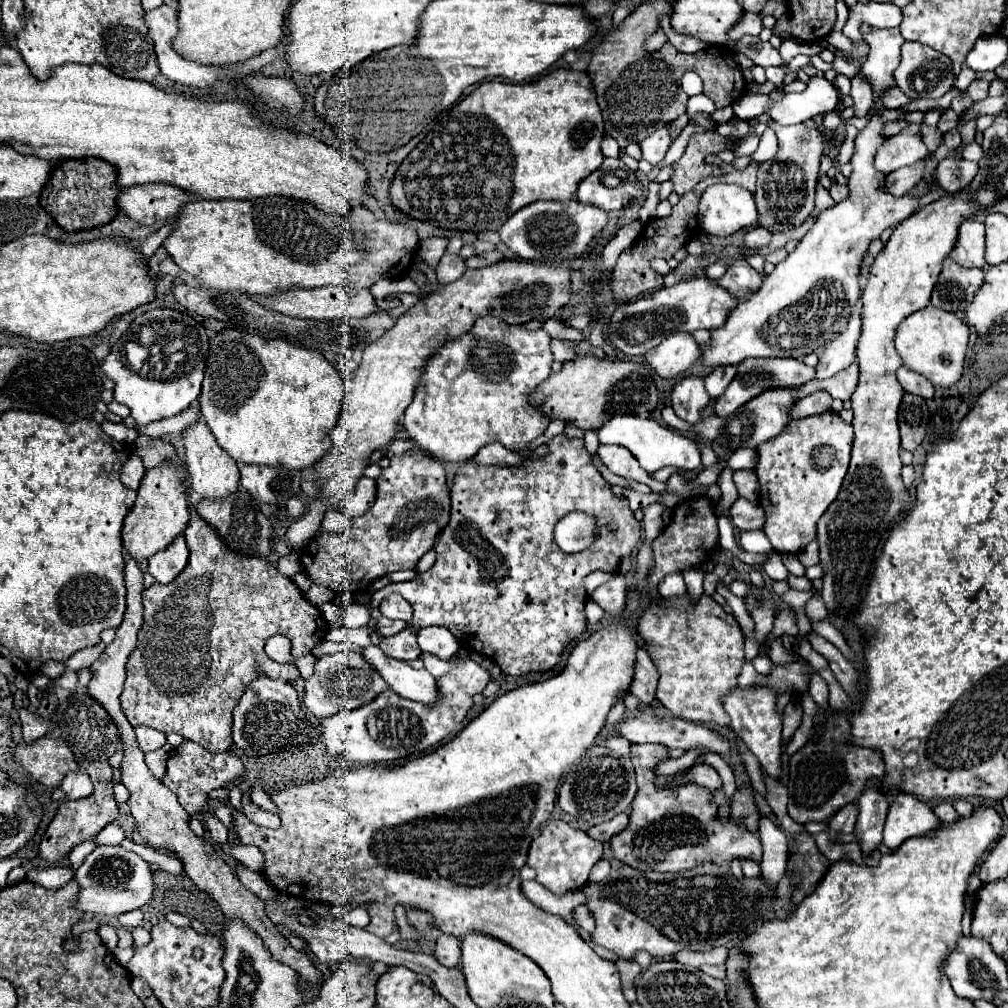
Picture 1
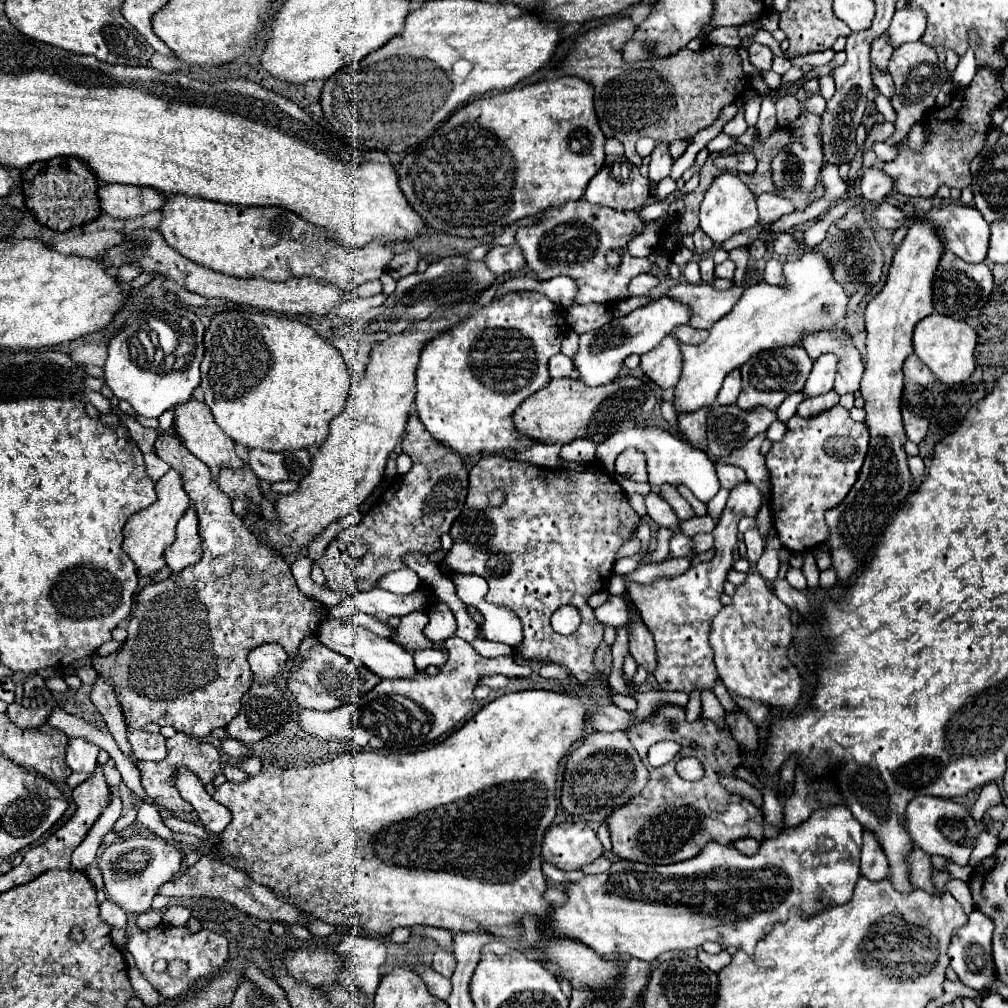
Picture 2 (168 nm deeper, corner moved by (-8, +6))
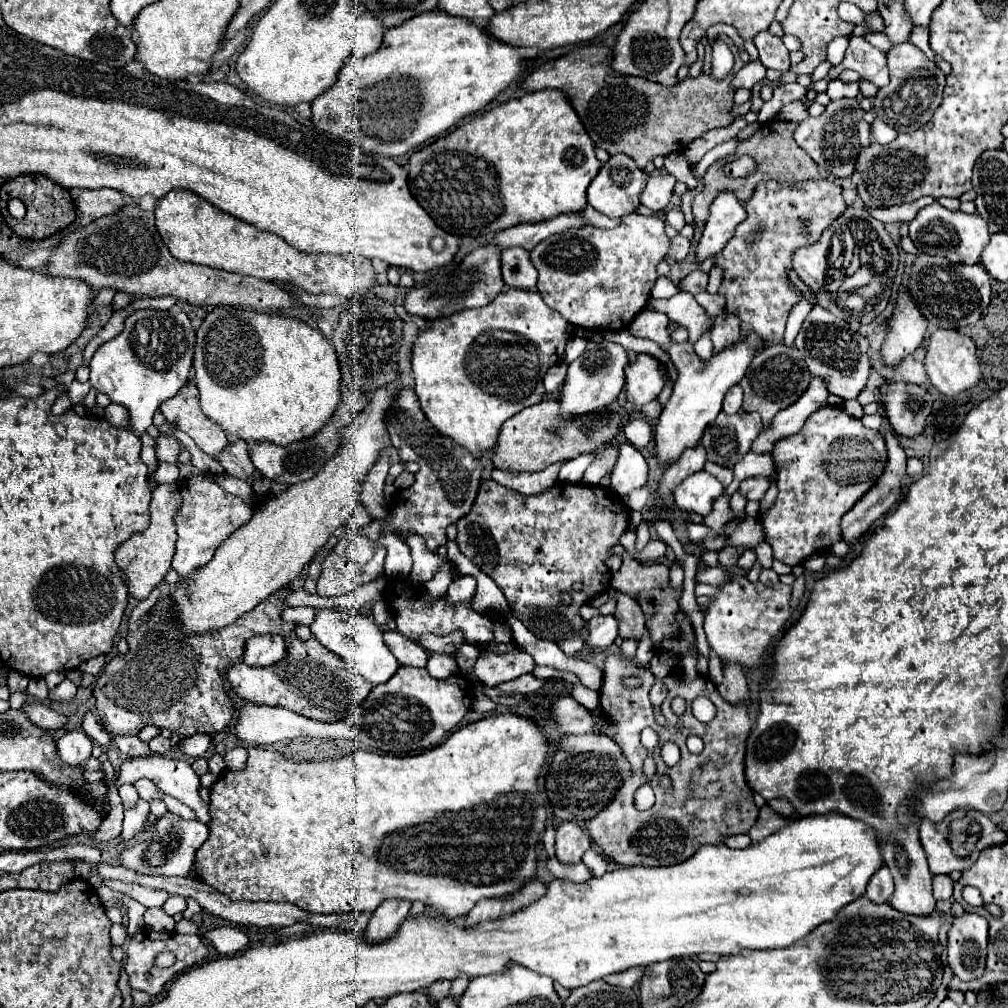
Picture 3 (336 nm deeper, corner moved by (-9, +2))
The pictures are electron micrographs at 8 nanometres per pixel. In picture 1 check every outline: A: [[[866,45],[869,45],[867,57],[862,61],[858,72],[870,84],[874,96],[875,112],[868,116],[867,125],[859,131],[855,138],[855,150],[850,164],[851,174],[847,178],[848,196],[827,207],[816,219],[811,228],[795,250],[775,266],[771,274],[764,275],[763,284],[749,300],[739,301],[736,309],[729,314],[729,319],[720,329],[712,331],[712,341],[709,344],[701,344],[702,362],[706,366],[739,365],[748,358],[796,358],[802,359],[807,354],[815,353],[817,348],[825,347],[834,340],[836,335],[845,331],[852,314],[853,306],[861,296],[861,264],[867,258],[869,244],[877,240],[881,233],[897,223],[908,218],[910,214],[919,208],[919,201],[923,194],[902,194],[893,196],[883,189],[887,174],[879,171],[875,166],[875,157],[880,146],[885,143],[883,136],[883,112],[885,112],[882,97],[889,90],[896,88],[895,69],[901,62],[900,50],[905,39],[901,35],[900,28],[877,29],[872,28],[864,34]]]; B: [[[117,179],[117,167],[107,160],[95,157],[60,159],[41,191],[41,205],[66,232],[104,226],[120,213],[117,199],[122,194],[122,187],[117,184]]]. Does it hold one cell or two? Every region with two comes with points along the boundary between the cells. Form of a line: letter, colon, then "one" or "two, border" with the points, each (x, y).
A: one
B: one

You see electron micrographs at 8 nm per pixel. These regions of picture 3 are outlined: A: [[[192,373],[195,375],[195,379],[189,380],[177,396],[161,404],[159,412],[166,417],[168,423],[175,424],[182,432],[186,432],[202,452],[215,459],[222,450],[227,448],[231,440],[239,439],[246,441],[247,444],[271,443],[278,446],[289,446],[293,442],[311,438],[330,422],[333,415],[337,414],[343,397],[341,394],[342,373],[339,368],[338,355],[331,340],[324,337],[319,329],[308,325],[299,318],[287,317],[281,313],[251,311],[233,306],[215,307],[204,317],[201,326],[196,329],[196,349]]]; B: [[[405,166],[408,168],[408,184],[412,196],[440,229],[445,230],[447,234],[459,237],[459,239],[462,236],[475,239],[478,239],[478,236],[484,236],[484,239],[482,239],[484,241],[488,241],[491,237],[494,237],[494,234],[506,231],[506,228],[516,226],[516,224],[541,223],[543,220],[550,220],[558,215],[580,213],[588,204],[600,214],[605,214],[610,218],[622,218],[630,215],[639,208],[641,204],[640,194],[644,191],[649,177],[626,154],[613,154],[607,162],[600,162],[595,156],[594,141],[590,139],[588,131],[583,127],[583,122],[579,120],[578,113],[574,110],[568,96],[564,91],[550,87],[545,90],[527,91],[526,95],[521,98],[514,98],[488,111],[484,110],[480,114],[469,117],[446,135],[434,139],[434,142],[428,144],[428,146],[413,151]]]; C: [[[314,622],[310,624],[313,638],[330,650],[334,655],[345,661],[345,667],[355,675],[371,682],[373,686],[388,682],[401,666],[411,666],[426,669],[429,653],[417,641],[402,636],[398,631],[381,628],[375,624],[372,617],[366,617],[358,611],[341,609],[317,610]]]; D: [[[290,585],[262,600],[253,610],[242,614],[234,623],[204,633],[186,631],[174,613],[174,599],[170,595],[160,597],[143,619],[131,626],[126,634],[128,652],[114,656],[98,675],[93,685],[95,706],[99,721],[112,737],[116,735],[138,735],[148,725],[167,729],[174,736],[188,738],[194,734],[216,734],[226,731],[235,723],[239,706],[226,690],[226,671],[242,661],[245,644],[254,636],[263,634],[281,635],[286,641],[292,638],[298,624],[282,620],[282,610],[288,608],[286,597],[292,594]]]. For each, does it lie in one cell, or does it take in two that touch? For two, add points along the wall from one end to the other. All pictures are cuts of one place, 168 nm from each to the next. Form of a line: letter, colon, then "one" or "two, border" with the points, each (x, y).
A: two, border (194, 380), (201, 410), (223, 430), (230, 440)
B: two, border (603, 163), (587, 186), (586, 200), (588, 203)
C: two, border (383, 628), (383, 642), (396, 658), (399, 665)
D: one

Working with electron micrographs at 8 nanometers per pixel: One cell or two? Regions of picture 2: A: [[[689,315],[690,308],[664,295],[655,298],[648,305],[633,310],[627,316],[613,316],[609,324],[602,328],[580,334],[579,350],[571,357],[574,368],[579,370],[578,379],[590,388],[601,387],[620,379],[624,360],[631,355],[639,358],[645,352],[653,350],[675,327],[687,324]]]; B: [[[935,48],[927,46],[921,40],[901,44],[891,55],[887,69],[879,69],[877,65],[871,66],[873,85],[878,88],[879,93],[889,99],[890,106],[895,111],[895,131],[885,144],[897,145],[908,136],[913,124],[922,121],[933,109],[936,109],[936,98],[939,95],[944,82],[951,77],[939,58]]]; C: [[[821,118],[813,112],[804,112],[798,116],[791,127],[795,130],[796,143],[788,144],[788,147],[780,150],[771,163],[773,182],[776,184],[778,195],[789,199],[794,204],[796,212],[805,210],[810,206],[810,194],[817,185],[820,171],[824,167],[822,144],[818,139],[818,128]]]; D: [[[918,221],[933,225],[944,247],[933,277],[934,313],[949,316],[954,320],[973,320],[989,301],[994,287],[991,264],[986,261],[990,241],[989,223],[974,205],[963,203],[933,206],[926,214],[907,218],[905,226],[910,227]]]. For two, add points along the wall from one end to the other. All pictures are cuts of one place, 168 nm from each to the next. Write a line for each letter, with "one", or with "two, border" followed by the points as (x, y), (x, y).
A: one
B: two, border (886, 69), (893, 82), (893, 93), (889, 99)
C: one
D: two, border (944, 249), (952, 251), (965, 261), (986, 262)

